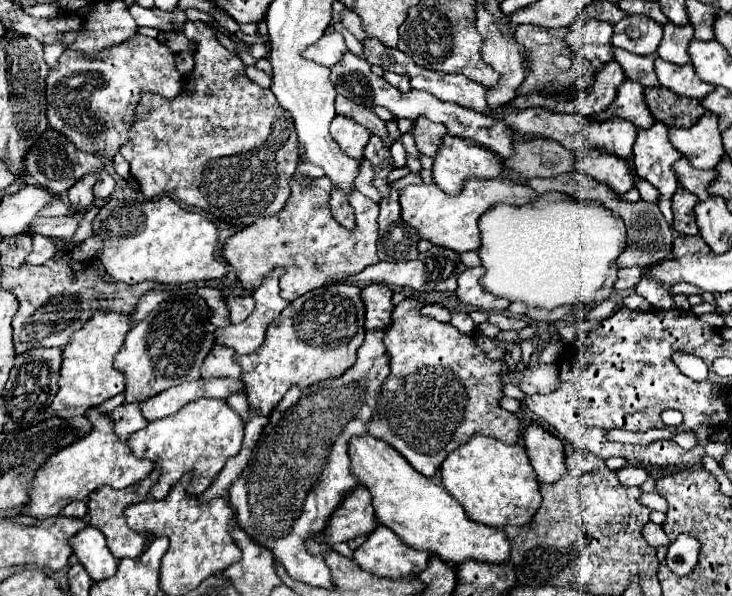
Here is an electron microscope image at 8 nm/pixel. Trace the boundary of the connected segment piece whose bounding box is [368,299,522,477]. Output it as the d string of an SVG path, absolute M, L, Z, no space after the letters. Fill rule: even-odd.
M406 299L392 313L392 325L384 335L392 371L382 385L380 409L368 423L368 433L392 445L416 471L432 477L444 457L474 433L516 443L522 425L514 413L500 407L506 361L490 359L472 335L420 315L420 307L418 299Z

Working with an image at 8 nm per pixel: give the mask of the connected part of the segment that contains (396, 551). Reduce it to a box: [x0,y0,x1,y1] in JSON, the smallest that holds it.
[354,525,428,579]

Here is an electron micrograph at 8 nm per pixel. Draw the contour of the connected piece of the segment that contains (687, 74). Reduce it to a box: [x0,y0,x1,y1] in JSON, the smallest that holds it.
[656,59,714,99]

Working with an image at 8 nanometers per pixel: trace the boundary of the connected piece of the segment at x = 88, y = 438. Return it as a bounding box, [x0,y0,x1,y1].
[24,407,154,519]

